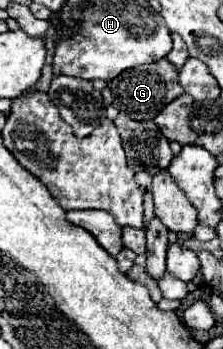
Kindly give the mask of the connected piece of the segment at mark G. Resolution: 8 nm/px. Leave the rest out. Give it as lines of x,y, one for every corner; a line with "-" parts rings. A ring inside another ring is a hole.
167,59
149,63
149,65
141,65
135,69
129,69
121,75
117,75
111,83
109,89
113,93
113,107
119,109
121,115
133,117
133,119
155,119
155,115
167,105
171,103
175,97
183,95
181,85
177,83
177,69
173,65
169,65

